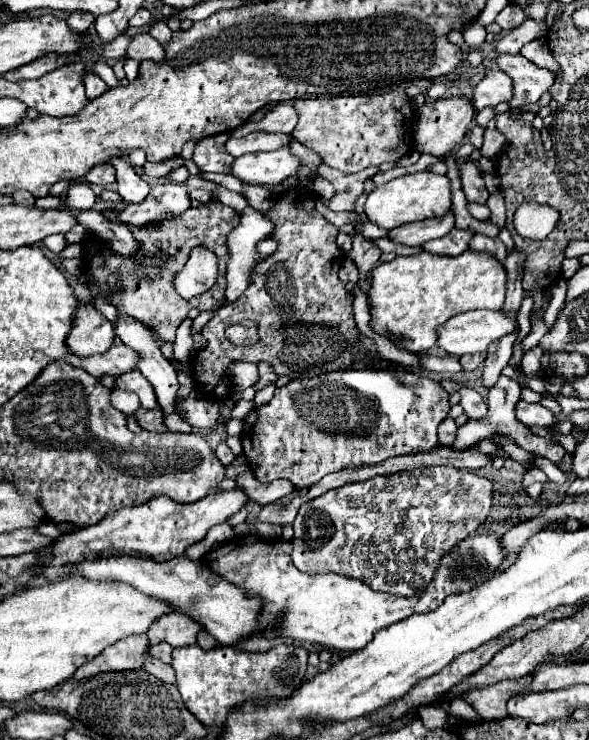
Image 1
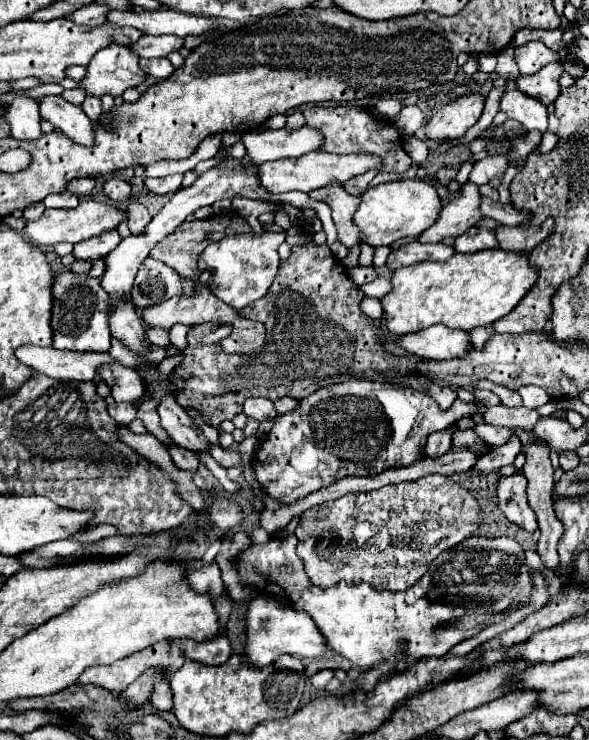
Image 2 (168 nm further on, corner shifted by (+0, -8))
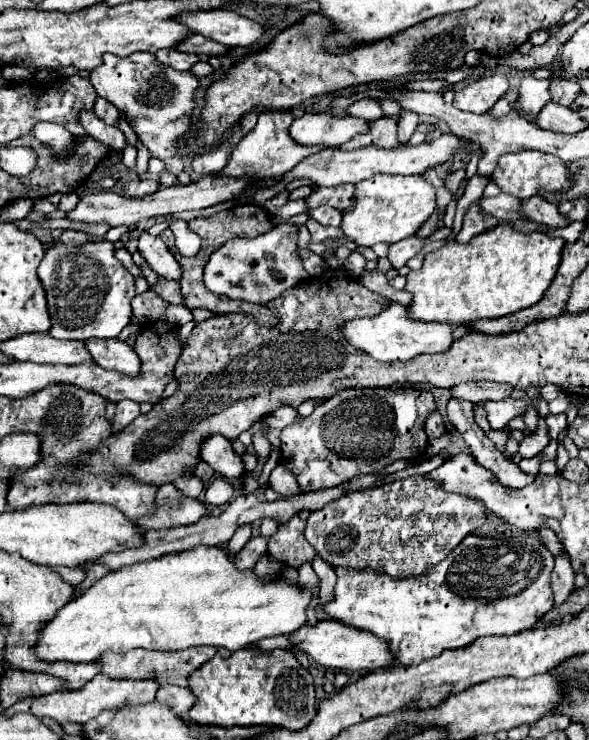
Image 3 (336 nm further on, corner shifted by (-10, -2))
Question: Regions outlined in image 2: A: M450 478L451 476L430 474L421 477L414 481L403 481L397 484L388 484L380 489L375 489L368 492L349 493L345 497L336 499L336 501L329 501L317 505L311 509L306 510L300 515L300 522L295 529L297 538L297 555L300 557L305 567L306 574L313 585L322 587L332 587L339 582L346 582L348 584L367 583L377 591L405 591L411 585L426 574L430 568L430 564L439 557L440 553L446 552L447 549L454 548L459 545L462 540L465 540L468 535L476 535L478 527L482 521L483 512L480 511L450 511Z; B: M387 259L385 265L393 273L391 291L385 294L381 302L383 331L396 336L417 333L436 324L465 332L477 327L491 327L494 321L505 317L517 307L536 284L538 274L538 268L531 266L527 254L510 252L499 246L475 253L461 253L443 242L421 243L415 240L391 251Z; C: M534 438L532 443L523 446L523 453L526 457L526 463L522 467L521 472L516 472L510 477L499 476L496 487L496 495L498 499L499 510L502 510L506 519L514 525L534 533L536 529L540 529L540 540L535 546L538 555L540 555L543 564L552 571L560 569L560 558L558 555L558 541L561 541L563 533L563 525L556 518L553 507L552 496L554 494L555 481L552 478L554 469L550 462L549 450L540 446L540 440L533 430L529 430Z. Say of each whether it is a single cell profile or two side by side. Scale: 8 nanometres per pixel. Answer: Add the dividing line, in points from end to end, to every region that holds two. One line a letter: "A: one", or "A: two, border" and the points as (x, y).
A: one
B: two, border (454, 251), (445, 260), (419, 260), (416, 263), (399, 266), (392, 271)
C: two, border (521, 472), (527, 481), (527, 504), (533, 512), (539, 527)

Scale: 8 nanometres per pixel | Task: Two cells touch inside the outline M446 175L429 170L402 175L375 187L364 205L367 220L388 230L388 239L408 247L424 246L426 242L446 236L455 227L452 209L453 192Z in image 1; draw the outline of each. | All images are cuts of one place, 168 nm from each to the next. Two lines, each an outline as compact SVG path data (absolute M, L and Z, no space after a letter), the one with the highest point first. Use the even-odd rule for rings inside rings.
M429 170L393 178L388 183L375 187L367 195L364 205L365 216L367 220L385 230L395 229L402 224L411 224L413 221L446 216L446 213L451 211L453 203L450 185L450 179L446 175L432 173Z
M451 210L443 217L413 221L411 224L402 224L388 230L388 239L395 244L419 247L424 246L428 241L446 236L446 233L454 227L455 217Z

